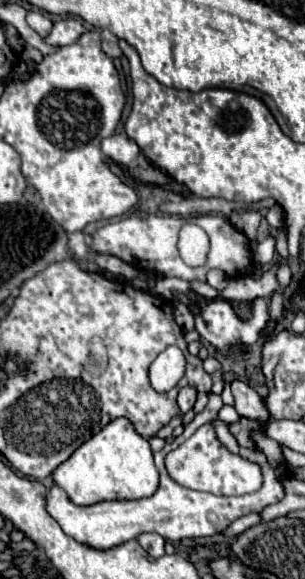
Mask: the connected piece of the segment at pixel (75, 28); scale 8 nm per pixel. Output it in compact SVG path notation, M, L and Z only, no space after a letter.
M66 17L66 19L58 19L52 27L52 33L44 39L50 45L70 45L74 41L78 41L78 37L84 33L86 29L82 27L82 23L74 17Z

